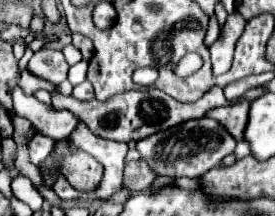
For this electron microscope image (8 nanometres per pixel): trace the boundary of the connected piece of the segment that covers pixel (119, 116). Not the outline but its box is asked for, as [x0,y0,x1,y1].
[19,69,229,141]

